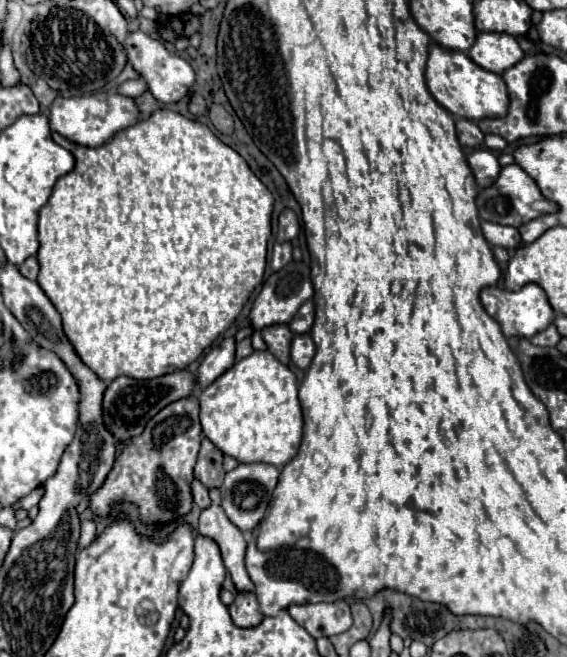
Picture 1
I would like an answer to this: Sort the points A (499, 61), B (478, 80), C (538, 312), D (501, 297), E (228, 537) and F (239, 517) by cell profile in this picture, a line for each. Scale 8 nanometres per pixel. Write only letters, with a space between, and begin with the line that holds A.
A
B
C D
E
F

